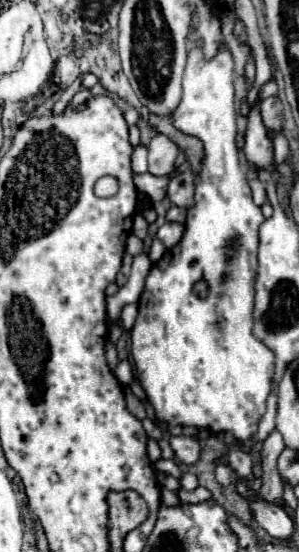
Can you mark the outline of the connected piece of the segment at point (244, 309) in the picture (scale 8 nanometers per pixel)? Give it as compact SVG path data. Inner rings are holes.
M224 45L220 47L218 55L210 61L206 61L202 57L202 51L198 47L192 47L188 51L188 65L186 65L186 71L184 71L184 81L182 81L182 89L184 89L184 95L182 95L182 101L178 105L178 109L174 111L172 119L174 119L174 127L186 135L192 135L196 139L200 139L204 143L204 159L202 159L202 171L200 175L194 179L194 205L188 207L188 217L186 217L186 233L184 237L180 239L180 243L166 251L164 257L152 267L148 279L146 279L146 287L140 295L140 301L138 301L138 319L134 323L134 329L132 329L132 359L136 363L136 371L138 371L138 381L142 385L142 389L146 391L146 397L148 401L152 403L154 411L156 411L156 417L164 423L168 423L170 427L174 425L192 425L192 427L200 427L200 429L208 429L212 433L218 433L218 431L230 431L234 433L234 437L238 441L248 441L250 437L254 437L254 433L258 431L258 423L266 411L266 397L270 395L272 391L272 375L274 375L274 353L264 345L260 343L254 335L252 335L252 309L254 309L254 279L256 279L256 269L258 269L258 259L256 259L256 253L258 253L258 227L260 223L264 221L264 215L260 211L258 205L254 205L252 201L252 191L248 187L248 181L246 181L246 175L244 171L240 169L238 165L238 149L236 149L236 109L234 109L234 61L232 61L232 53L230 49L226 49ZM200 279L206 279L210 283L210 293L208 297L200 299L196 297L196 293L192 291L194 283L200 281Z

